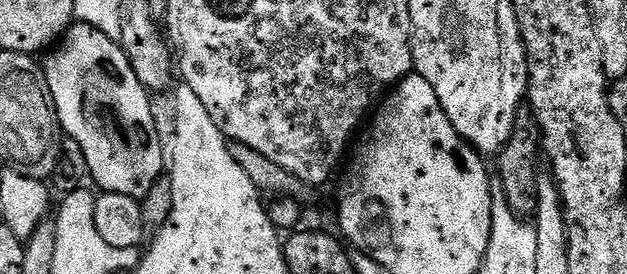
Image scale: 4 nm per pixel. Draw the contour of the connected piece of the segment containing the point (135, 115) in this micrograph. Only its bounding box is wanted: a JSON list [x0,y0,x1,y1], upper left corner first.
[43,22,167,199]

